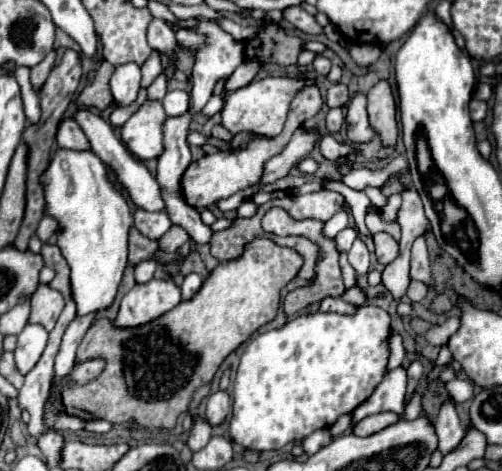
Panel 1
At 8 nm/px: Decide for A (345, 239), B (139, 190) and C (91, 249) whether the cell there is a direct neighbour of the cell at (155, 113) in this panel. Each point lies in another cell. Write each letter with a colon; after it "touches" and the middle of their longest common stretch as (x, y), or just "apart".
A: apart
B: touches (128, 148)
C: apart

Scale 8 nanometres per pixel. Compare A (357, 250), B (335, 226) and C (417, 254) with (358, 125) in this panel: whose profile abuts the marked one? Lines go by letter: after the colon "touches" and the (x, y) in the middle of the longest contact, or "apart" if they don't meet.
A: apart
B: apart
C: apart

